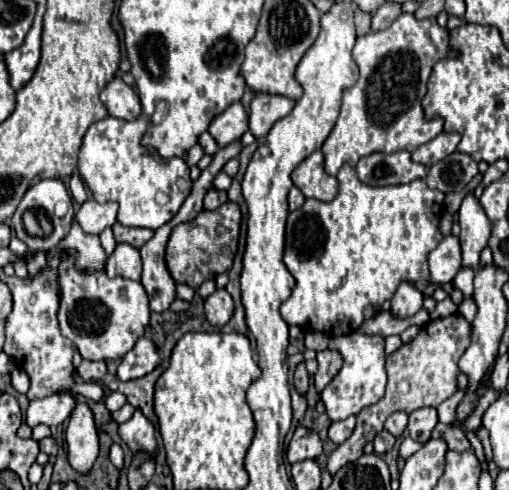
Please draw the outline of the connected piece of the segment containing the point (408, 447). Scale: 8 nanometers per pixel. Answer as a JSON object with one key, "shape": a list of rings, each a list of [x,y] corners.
{"shape":[[[406,436],[404,440],[402,440],[402,444],[400,444],[400,448],[398,448],[398,456],[400,458],[410,458],[414,452],[418,452],[422,448],[422,444],[420,442],[416,442],[416,440],[412,440],[410,436]]]}

